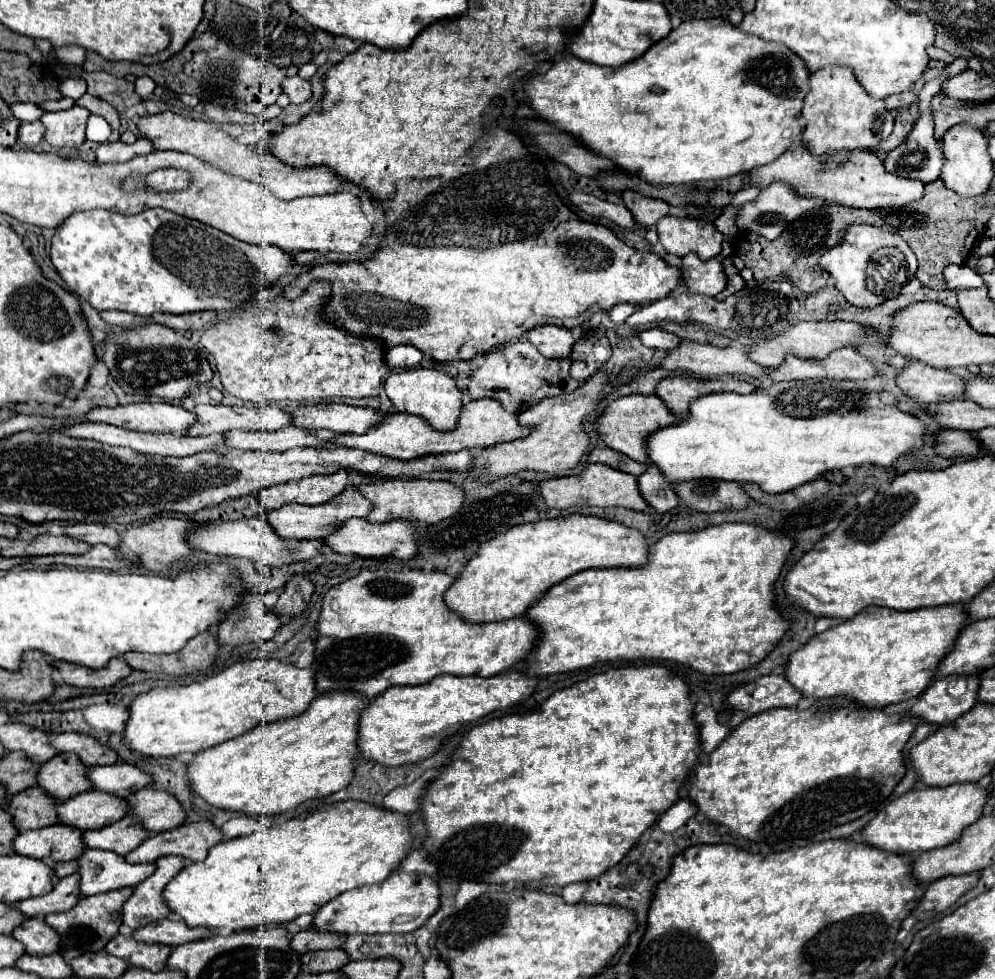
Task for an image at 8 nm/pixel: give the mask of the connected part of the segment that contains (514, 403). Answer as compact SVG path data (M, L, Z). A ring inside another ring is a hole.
M517 340L517 342L507 342L505 346L489 352L485 356L485 364L479 366L469 380L469 396L471 398L497 398L509 412L523 412L543 398L557 396L563 392L573 392L579 382L571 378L569 374L571 360L555 360L555 358L545 358L541 352L527 340Z

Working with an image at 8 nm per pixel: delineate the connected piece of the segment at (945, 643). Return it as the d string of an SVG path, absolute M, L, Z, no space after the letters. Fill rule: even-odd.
M869 606L855 618L839 622L837 626L813 636L805 646L795 650L785 664L785 680L791 682L803 698L829 700L829 698L849 698L861 708L885 708L887 704L897 704L919 696L935 676L939 660L949 652L961 626L967 622L967 614L961 606L939 606L921 608L911 612L897 612L879 606Z

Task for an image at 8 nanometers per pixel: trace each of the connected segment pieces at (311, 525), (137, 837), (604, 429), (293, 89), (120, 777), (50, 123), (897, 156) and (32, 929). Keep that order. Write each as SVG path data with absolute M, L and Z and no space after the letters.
M347 486L341 494L337 494L333 500L319 504L319 506L303 506L303 504L285 504L279 510L273 510L265 514L265 520L273 524L279 536L283 538L295 538L295 540L315 540L315 538L327 538L329 534L343 526L345 520L351 520L355 516L365 518L371 512L371 502L355 488Z
M121 818L111 826L105 826L101 830L87 830L83 832L83 844L87 848L101 848L111 850L115 854L125 856L127 852L135 850L141 840L147 836L147 830L139 828L139 824L131 818Z
M637 394L637 396L625 396L625 398L619 398L619 400L611 402L607 406L605 414L597 420L597 430L599 430L601 440L609 448L613 448L613 450L617 450L621 454L627 454L629 458L639 460L641 464L651 466L651 458L647 454L647 438L653 432L657 432L657 430L661 430L665 426L677 424L677 422L679 422L677 416L667 406L663 406L663 400L659 396L655 396L655 394L653 396Z
M299 76L285 78L281 82L281 88L289 96L291 104L303 104L305 100L311 98L311 86L309 86L309 82L303 80L303 78L299 78Z
M113 764L113 766L95 766L87 768L87 780L93 790L113 794L117 798L127 798L131 792L149 786L151 778L131 764Z
M73 106L61 112L47 112L39 120L45 126L45 142L55 148L79 148L85 142L85 126L91 112Z
M947 76L937 78L937 80L931 80L931 82L927 82L921 88L921 92L919 92L919 120L913 124L911 134L895 150L891 150L887 154L887 158L885 158L883 164L885 164L885 168L889 172L903 174L907 178L917 178L917 180L921 180L925 184L929 184L929 182L933 182L933 180L939 178L941 168L943 168L943 162L945 162L945 156L943 156L943 150L941 150L941 142L935 140L935 136L933 136L935 122L933 122L933 112L931 112L931 100L933 100L933 96L939 94L941 84L945 80L947 80Z
M39 918L23 920L11 936L25 946L25 954L45 956L59 950L59 936Z

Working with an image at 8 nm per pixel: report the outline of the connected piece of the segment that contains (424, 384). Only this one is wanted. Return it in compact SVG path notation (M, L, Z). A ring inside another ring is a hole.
M415 368L415 370L405 370L401 374L391 374L385 382L385 392L399 412L417 414L437 430L451 430L459 422L463 408L463 392L457 388L455 378L451 378L445 372Z

